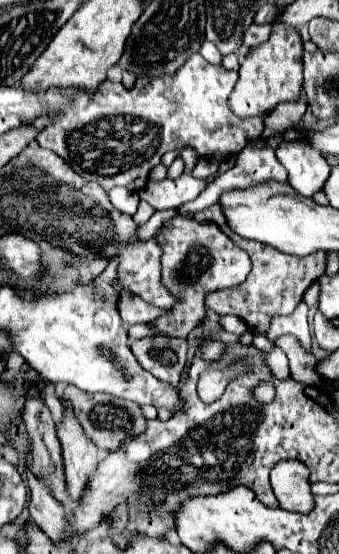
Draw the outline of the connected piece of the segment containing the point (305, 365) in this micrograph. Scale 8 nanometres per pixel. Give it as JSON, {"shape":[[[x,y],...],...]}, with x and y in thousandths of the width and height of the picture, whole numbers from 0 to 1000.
{"shape":[[[832,606],[811,616],[811,623],[844,639],[861,684],[897,695],[947,697],[950,684],[929,670],[932,646],[900,634],[870,608]]]}

